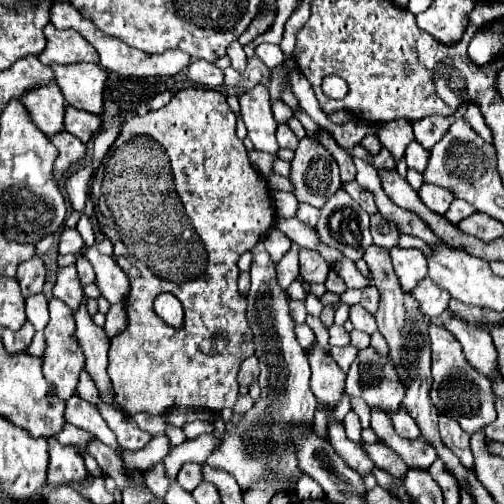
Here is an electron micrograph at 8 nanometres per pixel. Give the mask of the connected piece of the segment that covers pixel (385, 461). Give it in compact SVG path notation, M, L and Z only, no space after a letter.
M361 442L361 448L367 452L367 456L379 466L381 470L385 470L387 474L391 474L393 478L403 478L409 470L409 466L401 460L401 456L397 452L393 452L389 446L385 446L383 442L375 442L375 444L365 444Z

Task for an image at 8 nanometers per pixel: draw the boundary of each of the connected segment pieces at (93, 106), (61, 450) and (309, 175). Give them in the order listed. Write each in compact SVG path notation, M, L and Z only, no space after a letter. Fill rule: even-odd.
M53 64L51 68L67 104L79 110L103 114L103 90L107 84L107 72L99 68L99 64Z
M47 438L49 442L49 468L47 468L47 482L51 486L61 484L79 484L89 478L83 456L75 446L63 446L55 438Z
M301 138L291 160L289 180L299 202L321 208L341 188L339 168L333 156L315 140Z

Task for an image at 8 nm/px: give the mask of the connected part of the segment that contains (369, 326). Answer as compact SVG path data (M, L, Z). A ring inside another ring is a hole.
M361 306L351 308L351 322L353 322L353 326L355 326L357 330L361 330L361 332L365 332L365 334L369 334L369 336L373 336L373 332L377 330L377 322L375 322L373 314L369 314L369 312L367 312L365 308L361 308Z

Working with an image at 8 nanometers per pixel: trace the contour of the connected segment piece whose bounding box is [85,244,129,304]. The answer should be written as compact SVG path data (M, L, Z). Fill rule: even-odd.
M93 244L87 250L87 260L93 264L97 274L97 286L101 290L101 296L109 300L109 304L119 304L125 300L129 292L129 278L125 272L117 266L113 256L105 256L99 252L97 244Z

